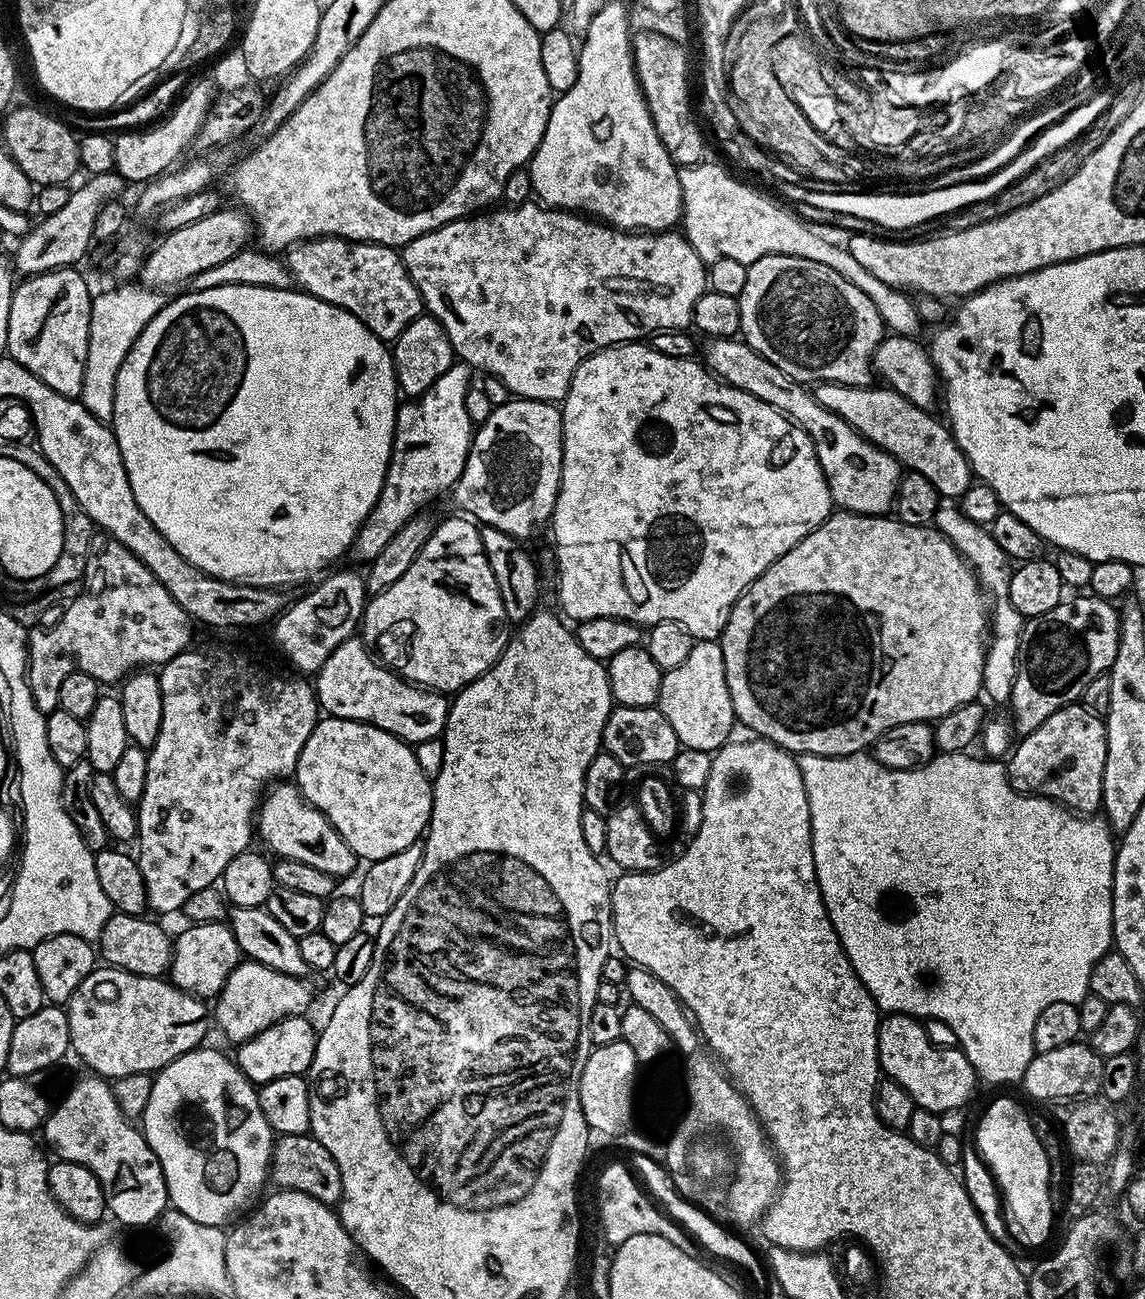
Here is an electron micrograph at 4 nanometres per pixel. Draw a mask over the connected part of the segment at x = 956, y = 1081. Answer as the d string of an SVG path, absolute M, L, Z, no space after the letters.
M888 1014L876 1029L878 1068L887 1079L898 1082L910 1094L918 1108L941 1114L955 1108L963 1109L978 1085L974 1066L959 1047L942 1048L927 1036L925 1025L917 1017Z

